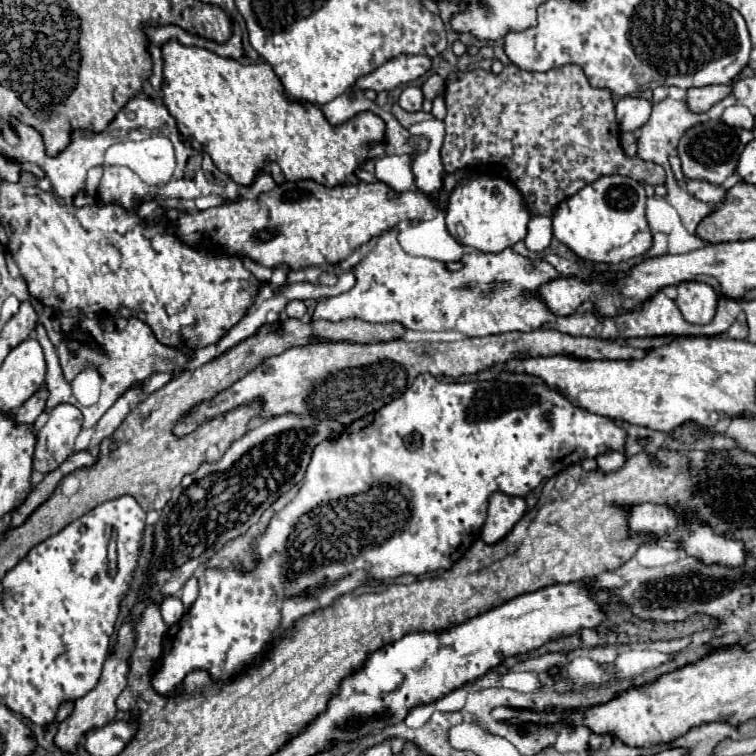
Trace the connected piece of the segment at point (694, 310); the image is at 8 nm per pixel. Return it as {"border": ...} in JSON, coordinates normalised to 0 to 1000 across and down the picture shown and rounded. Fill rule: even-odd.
{"border":[[[901,373],[896,378],[896,407],[914,429],[935,429],[946,418],[948,389],[930,373]]]}

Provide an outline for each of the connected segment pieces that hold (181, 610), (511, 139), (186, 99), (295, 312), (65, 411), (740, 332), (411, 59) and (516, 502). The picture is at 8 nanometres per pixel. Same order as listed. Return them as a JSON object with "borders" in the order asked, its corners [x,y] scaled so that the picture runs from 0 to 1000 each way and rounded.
{"borders":[[[[224,788],[224,794],[216,794],[210,807],[213,807],[213,815],[216,815],[221,828],[234,825],[242,817],[242,812],[245,812],[245,802],[242,802],[242,796],[234,788]]],[[[671,85],[663,98],[636,90],[597,95],[589,111],[589,138],[589,185],[583,196],[589,228],[602,230],[604,225],[618,225],[676,238],[692,257],[705,286],[729,286],[745,262],[766,254],[795,230],[821,230],[861,246],[880,243],[880,225],[872,217],[853,214],[845,206],[832,209],[824,201],[808,119],[779,114],[766,87],[742,87],[718,98],[687,93],[681,85]]],[[[221,56],[221,61],[216,61],[216,79],[216,135],[234,159],[242,185],[258,198],[276,204],[284,220],[319,246],[332,246],[343,230],[358,230],[366,243],[372,243],[372,238],[417,238],[427,246],[451,246],[485,214],[488,198],[509,183],[509,161],[491,148],[472,151],[456,164],[438,167],[422,140],[382,132],[372,106],[356,85],[319,85],[306,77],[292,77],[271,63],[237,61],[237,56]]],[[[385,397],[377,407],[377,415],[385,421],[401,421],[406,415],[406,405],[398,397]]],[[[78,534],[73,542],[67,542],[62,561],[46,571],[49,587],[44,622],[54,627],[75,622],[97,601],[97,585],[107,571],[107,558],[110,550],[102,537]]],[[[983,413],[972,421],[970,431],[962,437],[962,444],[972,447],[972,450],[985,450],[988,447],[988,429],[985,429],[985,421],[983,421]]],[[[528,71],[517,79],[512,79],[504,90],[496,95],[475,103],[470,114],[478,119],[493,116],[496,122],[504,119],[520,119],[528,111],[538,111],[560,101],[570,90],[570,77],[567,74],[549,74],[549,71]]],[[[655,651],[647,659],[644,688],[642,688],[639,701],[636,701],[639,717],[655,720],[655,717],[665,714],[679,701],[681,690],[687,690],[687,685],[692,685],[694,675],[697,675],[697,667],[692,659]]]]}

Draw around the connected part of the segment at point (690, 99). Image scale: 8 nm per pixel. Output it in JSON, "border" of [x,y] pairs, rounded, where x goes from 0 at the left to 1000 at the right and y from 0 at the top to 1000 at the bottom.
{"border":[[[927,114],[927,116],[911,116],[906,127],[906,138],[914,148],[927,151],[935,148],[943,138],[956,132],[967,122],[967,114]]]}

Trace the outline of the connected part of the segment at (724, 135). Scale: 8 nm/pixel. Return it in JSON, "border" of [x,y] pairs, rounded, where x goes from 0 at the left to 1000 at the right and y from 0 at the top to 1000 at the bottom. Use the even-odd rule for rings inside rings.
{"border":[[[956,161],[922,164],[901,180],[898,193],[896,193],[903,230],[917,238],[935,238],[940,243],[956,243],[956,238],[972,228],[978,204],[983,201],[985,190],[993,185],[996,185],[996,172],[970,169]]]}

